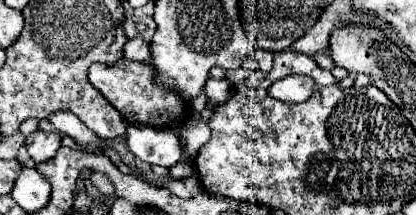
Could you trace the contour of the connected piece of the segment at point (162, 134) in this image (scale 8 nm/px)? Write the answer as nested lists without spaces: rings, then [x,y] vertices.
[[[130,124],[126,140],[132,154],[148,164],[172,168],[182,158],[180,138],[172,130]]]

